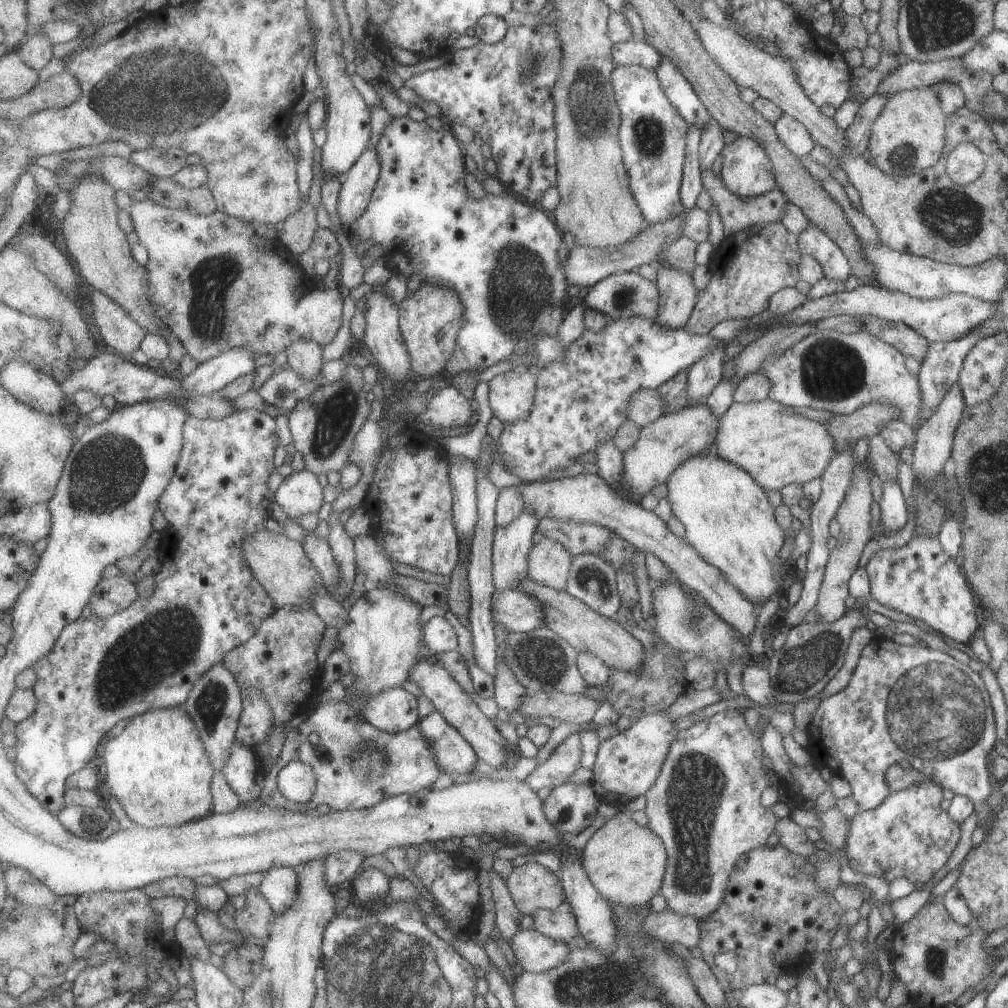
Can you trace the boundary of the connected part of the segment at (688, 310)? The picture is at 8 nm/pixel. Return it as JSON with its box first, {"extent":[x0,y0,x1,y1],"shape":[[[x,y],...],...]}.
{"extent":[655,264,698,328],"shape":[[[668,264],[655,266],[658,274],[655,283],[660,292],[660,306],[655,320],[666,328],[684,328],[694,310],[694,304],[698,302],[692,275]]]}

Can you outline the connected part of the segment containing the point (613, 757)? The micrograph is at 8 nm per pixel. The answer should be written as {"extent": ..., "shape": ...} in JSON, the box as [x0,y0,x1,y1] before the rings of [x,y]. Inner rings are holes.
{"extent":[592,712,678,807],"shape":[[[655,712],[634,721],[630,728],[618,736],[601,741],[592,779],[599,800],[621,807],[634,798],[645,795],[648,788],[656,782],[662,762],[666,760],[670,744],[674,742],[678,732],[668,714]]]}

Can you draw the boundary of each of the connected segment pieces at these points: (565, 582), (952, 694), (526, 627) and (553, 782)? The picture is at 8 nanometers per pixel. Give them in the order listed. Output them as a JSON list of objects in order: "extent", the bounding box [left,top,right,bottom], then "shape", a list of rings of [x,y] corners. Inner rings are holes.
[{"extent":[530,538,576,590],"shape":[[[543,538],[534,545],[530,555],[530,578],[555,588],[569,590],[570,575],[576,555],[565,544],[553,538]]]},{"extent":[806,638,997,834],"shape":[[[874,638],[862,648],[850,684],[838,694],[824,697],[818,704],[807,735],[806,750],[814,764],[827,775],[840,776],[850,783],[854,802],[860,811],[872,810],[884,802],[891,793],[886,784],[887,768],[908,760],[914,769],[943,789],[970,798],[985,834],[992,832],[996,813],[986,803],[993,792],[986,757],[994,752],[997,740],[990,694],[980,673],[942,650],[917,644],[898,645],[891,640],[882,643],[882,640]]]},{"extent":[495,590,546,633],"shape":[[[524,590],[495,592],[495,621],[502,622],[512,633],[527,633],[546,626],[544,604],[538,596]]]},{"extent":[526,733,584,792],"shape":[[[581,733],[568,736],[554,754],[533,773],[526,781],[536,792],[542,788],[555,789],[566,784],[568,778],[582,767],[584,760],[584,740]]]}]

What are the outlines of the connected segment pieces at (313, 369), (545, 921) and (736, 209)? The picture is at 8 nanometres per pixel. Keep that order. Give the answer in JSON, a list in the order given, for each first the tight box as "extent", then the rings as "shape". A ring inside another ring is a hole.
[{"extent":[287,340,324,380],"shape":[[[300,340],[294,342],[287,350],[288,362],[302,378],[318,380],[322,376],[324,360],[324,346],[316,340]]]},{"extent":[533,909,583,943],"shape":[[[546,909],[538,912],[533,918],[536,929],[557,941],[569,943],[579,934],[583,936],[578,916],[573,912],[566,912],[562,909]]]},{"extent":[700,166,788,237],"shape":[[[710,166],[710,168],[701,168],[700,174],[702,177],[702,186],[704,186],[704,189],[712,199],[713,205],[716,206],[720,214],[726,237],[744,230],[744,228],[752,228],[756,224],[770,224],[770,222],[779,222],[782,220],[782,214],[786,212],[788,200],[780,188],[762,194],[762,196],[744,198],[744,196],[736,196],[734,192],[728,190],[726,184],[724,184],[724,180],[722,180],[721,174],[717,175],[713,171],[713,166]]]}]

